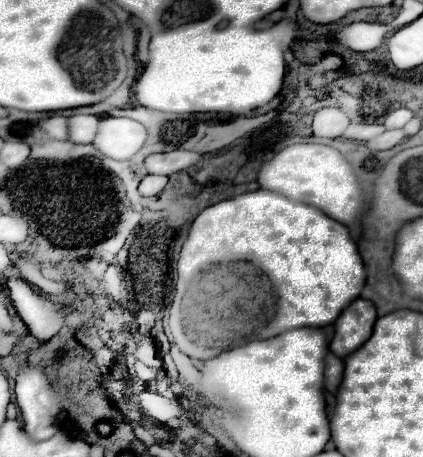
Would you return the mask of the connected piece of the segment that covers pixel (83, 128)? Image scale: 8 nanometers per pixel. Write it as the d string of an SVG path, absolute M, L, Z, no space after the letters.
M71 116L71 118L67 118L69 142L91 144L91 140L95 136L97 122L99 122L99 116Z

